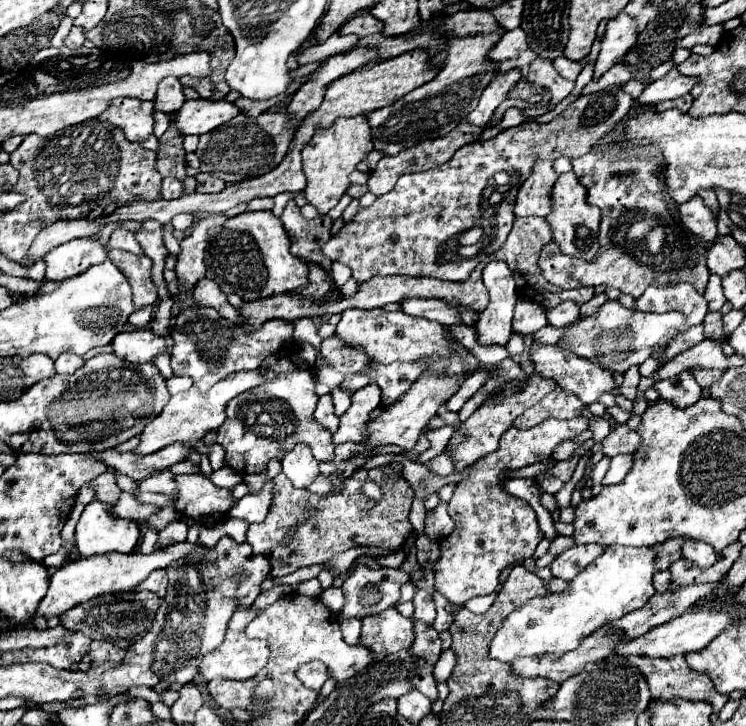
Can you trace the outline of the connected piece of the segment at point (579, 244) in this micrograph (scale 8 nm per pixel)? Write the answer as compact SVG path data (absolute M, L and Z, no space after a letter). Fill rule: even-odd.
M573 172L559 174L553 190L551 190L551 212L545 218L551 224L553 240L561 246L563 254L577 256L577 258L593 258L597 254L597 232L599 232L599 220L601 214L595 206L585 204L585 186L575 178Z

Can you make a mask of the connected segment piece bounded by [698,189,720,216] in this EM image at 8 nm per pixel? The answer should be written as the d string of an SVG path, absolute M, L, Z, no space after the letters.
M711 189L700 190L698 192L698 195L703 197L705 205L709 206L709 208L711 208L711 210L713 210L713 212L715 212L715 215L717 216L720 211L720 205L715 191Z

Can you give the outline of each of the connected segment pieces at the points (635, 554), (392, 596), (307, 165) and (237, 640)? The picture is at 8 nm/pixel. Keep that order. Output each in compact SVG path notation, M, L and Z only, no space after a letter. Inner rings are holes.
M607 546L595 562L571 580L565 592L533 598L523 608L511 612L491 640L489 654L501 662L511 662L521 656L541 656L543 652L561 656L577 648L583 636L589 636L607 620L619 620L627 612L639 610L647 604L655 594L655 556L657 552L653 546Z
M359 566L341 586L345 596L341 616L361 620L395 606L401 596L401 586L407 582L409 574L405 570L371 570Z
M365 116L357 118L339 118L335 126L317 130L311 142L303 148L303 172L307 176L307 186L303 190L307 202L317 208L319 214L327 214L339 198L351 186L349 174L357 170L357 164L373 150L371 130L365 122Z
M239 610L237 614L233 614L233 618L231 618L231 622L229 622L229 626L227 626L227 634L225 634L223 644L221 644L217 650L205 654L203 660L201 660L199 674L201 674L207 682L209 682L211 678L215 678L215 676L245 680L245 678L257 674L257 672L265 666L265 662L267 662L267 658L269 658L269 648L265 646L265 642L261 642L261 640L251 640L251 638L245 636L245 626L247 626L255 616L257 616L257 612L253 612L253 610Z

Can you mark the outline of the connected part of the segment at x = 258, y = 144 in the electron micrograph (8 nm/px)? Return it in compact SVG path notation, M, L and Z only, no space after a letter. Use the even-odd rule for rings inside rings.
M263 112L255 118L239 114L227 124L203 134L199 140L199 148L195 152L197 158L201 160L199 172L207 172L215 178L221 178L227 184L267 174L269 170L279 166L279 162L285 158L289 150L289 144L295 136L295 130L289 128L291 120L293 120L291 114L281 114L281 112L275 114Z

